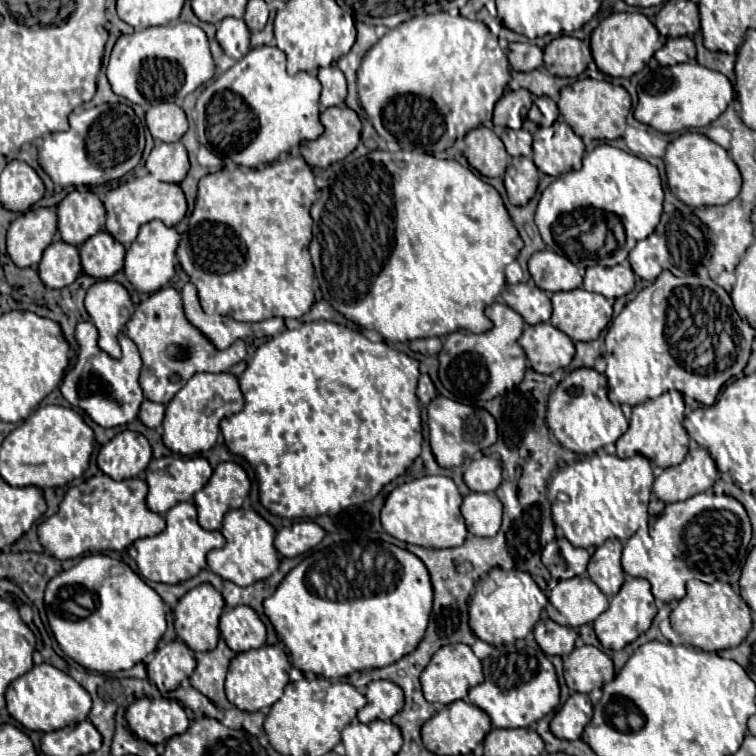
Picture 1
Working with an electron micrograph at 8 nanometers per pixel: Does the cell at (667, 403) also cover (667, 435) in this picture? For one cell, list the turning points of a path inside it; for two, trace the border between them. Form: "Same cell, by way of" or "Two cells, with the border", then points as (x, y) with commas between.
Same cell, by way of (665, 419)

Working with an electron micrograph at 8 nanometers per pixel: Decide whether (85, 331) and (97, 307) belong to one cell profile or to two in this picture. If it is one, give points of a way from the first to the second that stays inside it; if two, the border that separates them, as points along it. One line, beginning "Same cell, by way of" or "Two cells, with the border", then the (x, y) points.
Two cells, with the border (89, 319), (98, 329), (98, 344), (100, 348), (110, 354), (112, 358), (120, 358), (121, 356), (119, 341), (121, 333), (124, 332)

